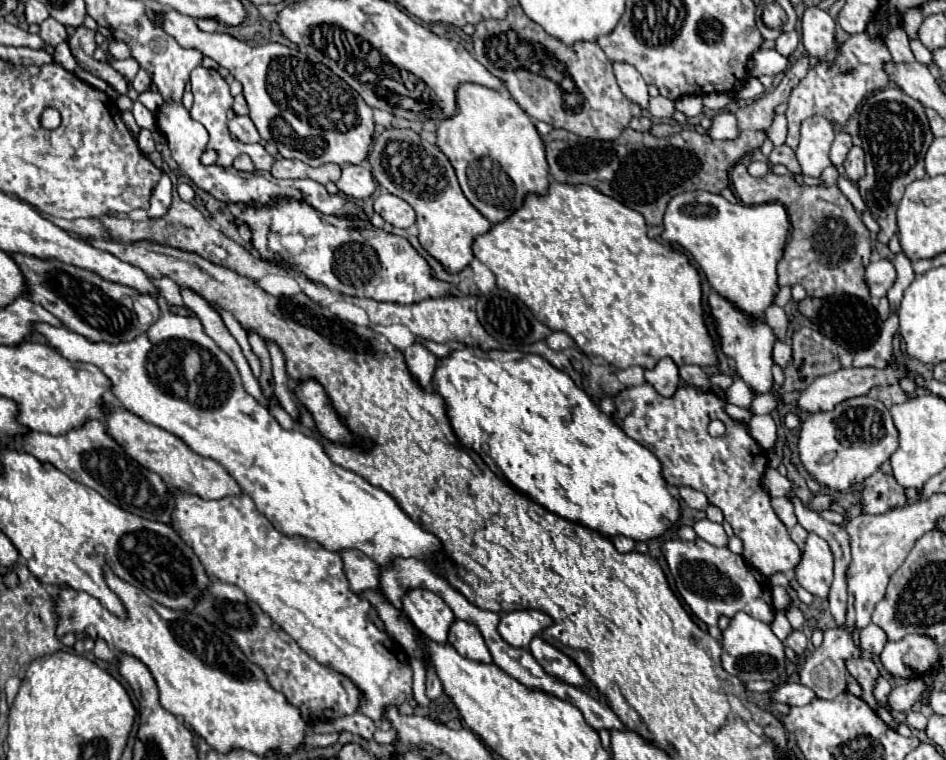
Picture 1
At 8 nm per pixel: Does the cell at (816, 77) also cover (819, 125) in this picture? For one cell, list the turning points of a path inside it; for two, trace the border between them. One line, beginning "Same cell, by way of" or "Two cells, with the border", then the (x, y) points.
Two cells, with the border (795, 151), (800, 142), (800, 127), (803, 120), (811, 118), (811, 116), (823, 115), (829, 122), (834, 123), (836, 127)

